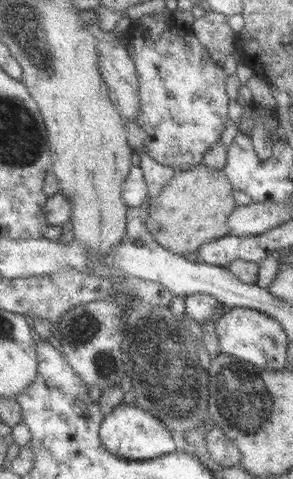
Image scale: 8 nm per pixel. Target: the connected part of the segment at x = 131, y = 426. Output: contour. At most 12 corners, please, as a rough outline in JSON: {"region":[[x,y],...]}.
{"region":[[136,403],[104,417],[110,453],[156,460],[179,449],[167,425]]}

